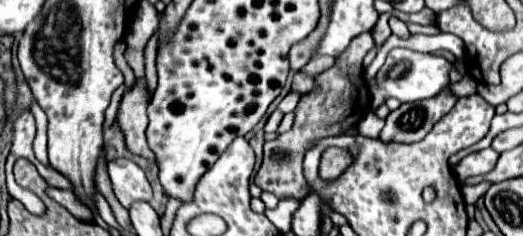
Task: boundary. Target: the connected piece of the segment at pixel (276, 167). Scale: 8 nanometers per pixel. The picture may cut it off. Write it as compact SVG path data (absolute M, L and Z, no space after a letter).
M370 32L356 36L356 40L352 40L346 52L340 54L340 58L336 58L336 64L316 78L318 88L300 98L300 106L296 106L296 118L292 128L270 142L264 142L264 160L260 170L254 176L256 186L268 192L274 192L278 198L294 196L302 200L310 192L302 176L302 158L304 158L304 152L308 150L308 144L316 138L342 134L344 130L356 126L360 118L370 110L370 92L364 80L362 58L374 46L376 42Z

